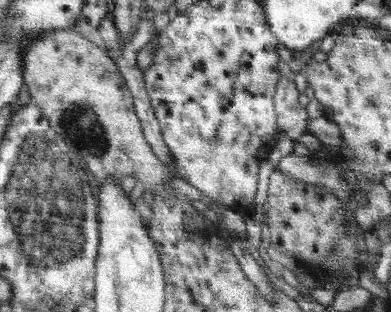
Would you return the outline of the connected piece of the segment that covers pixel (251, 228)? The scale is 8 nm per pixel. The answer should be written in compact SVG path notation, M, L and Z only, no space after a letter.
M284 131L278 133L278 143L276 147L268 153L266 161L260 161L258 167L258 189L254 195L254 211L250 211L250 215L244 217L246 221L246 243L250 247L260 245L260 217L262 217L262 203L268 195L268 177L272 171L276 171L276 165L280 165L288 155L292 155L292 147L294 147L294 139L288 137Z

